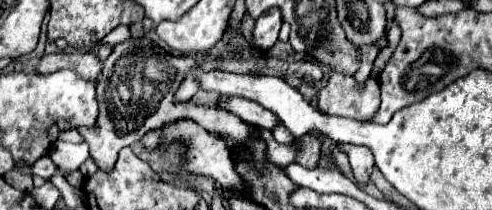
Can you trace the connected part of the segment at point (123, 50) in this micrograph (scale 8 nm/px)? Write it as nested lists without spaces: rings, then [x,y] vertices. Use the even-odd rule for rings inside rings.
[[[136,40],[136,44],[118,44],[112,48],[112,54],[104,60],[102,76],[96,80],[96,100],[98,100],[98,120],[92,128],[78,128],[82,138],[90,146],[90,156],[96,160],[96,164],[102,170],[110,170],[112,164],[118,158],[118,152],[124,146],[130,146],[138,140],[142,140],[150,130],[156,130],[168,122],[190,118],[204,126],[210,132],[220,132],[222,136],[232,138],[236,144],[246,144],[252,134],[258,132],[258,136],[266,142],[266,162],[286,168],[296,158],[296,144],[278,144],[272,136],[272,132],[246,124],[238,116],[230,114],[222,108],[206,108],[196,106],[192,102],[174,102],[174,92],[178,90],[184,74],[194,66],[194,58],[190,56],[174,56],[168,50],[154,46],[150,40]]]

